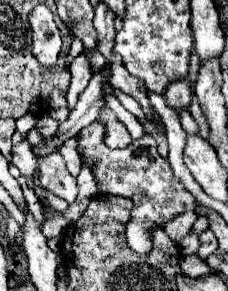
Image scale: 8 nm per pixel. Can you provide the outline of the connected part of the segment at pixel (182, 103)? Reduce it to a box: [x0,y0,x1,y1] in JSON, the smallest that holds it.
[164,76,192,112]

